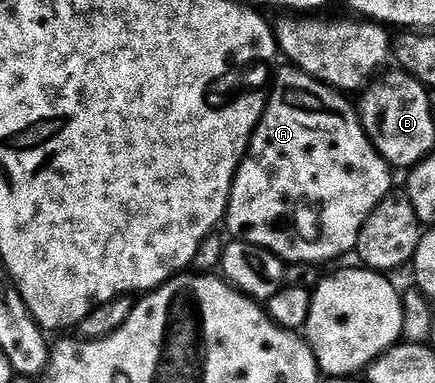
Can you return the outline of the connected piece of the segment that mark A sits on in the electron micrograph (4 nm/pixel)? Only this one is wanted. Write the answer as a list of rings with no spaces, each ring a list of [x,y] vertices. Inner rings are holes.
[[[286,66],[282,73],[275,75],[272,80],[272,87],[269,89],[270,100],[265,101],[266,109],[256,126],[256,130],[250,139],[250,146],[246,149],[246,157],[238,165],[238,172],[234,176],[234,185],[230,191],[230,201],[226,207],[225,227],[230,227],[230,236],[239,240],[244,240],[248,244],[255,244],[261,248],[266,248],[274,253],[279,260],[290,264],[322,264],[325,260],[334,260],[337,256],[342,256],[345,252],[353,253],[358,247],[358,235],[360,230],[366,225],[374,209],[377,208],[381,200],[385,200],[391,195],[390,188],[390,168],[385,155],[376,147],[371,133],[363,128],[356,116],[356,108],[349,104],[347,97],[343,93],[335,90],[329,83],[316,80],[302,69],[293,66]]]

